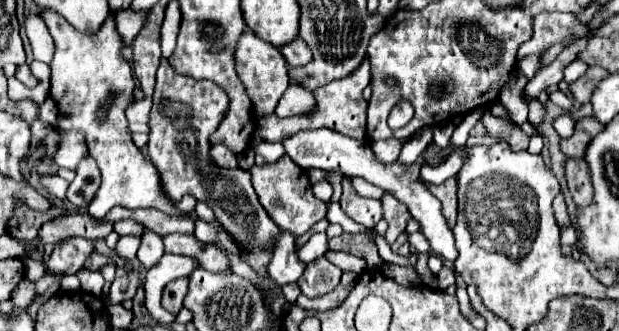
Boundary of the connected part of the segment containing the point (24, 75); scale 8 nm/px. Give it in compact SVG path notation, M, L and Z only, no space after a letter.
M22 64L22 66L18 66L16 78L20 78L20 82L22 82L24 86L28 86L28 88L34 88L34 86L40 82L38 78L34 78L34 76L32 76L32 72L30 72L28 64Z

